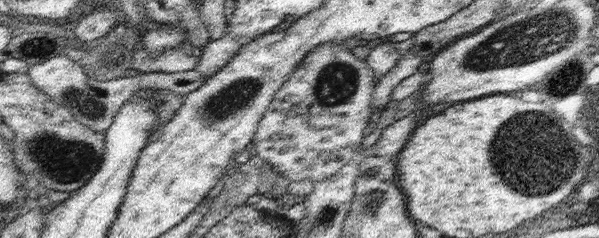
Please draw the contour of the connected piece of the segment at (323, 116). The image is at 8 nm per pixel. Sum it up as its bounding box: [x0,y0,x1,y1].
[251,42,376,183]

